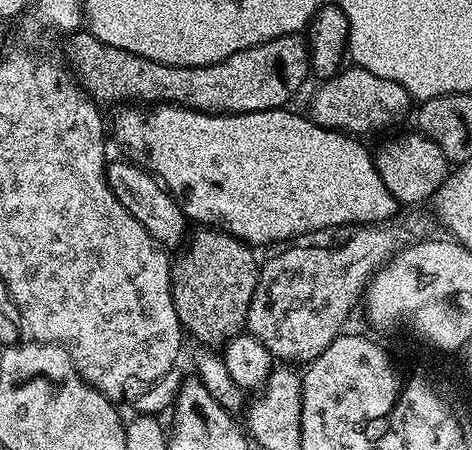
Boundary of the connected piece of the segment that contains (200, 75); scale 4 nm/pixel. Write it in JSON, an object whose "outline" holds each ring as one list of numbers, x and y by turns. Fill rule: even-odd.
{"outline":[[85,29,72,32,71,39,71,70,89,98,101,105,129,105,134,101,141,105,176,103,178,107,223,115,270,111,292,104,289,102,293,94,311,75,310,49,306,36,301,33,239,49,239,53,231,53,231,57,223,61,202,67,163,65,123,49,108,47]]}

